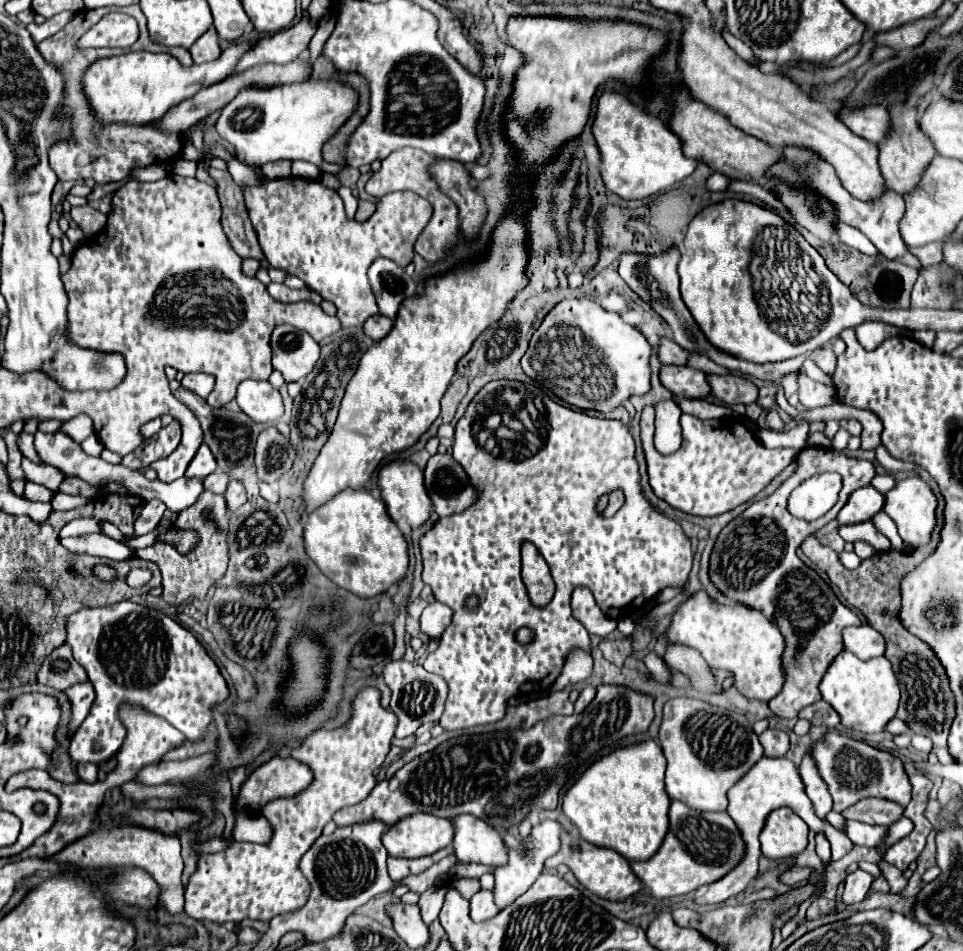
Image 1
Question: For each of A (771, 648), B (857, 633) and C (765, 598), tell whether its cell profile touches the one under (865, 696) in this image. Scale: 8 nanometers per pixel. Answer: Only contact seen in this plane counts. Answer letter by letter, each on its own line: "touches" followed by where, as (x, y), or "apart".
A: apart
B: touches (859, 657)
C: touches (825, 672)

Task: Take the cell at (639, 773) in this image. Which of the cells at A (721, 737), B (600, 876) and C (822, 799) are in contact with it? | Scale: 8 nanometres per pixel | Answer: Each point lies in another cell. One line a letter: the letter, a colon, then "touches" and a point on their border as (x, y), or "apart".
A: touches (664, 771)
B: touches (603, 846)
C: apart

